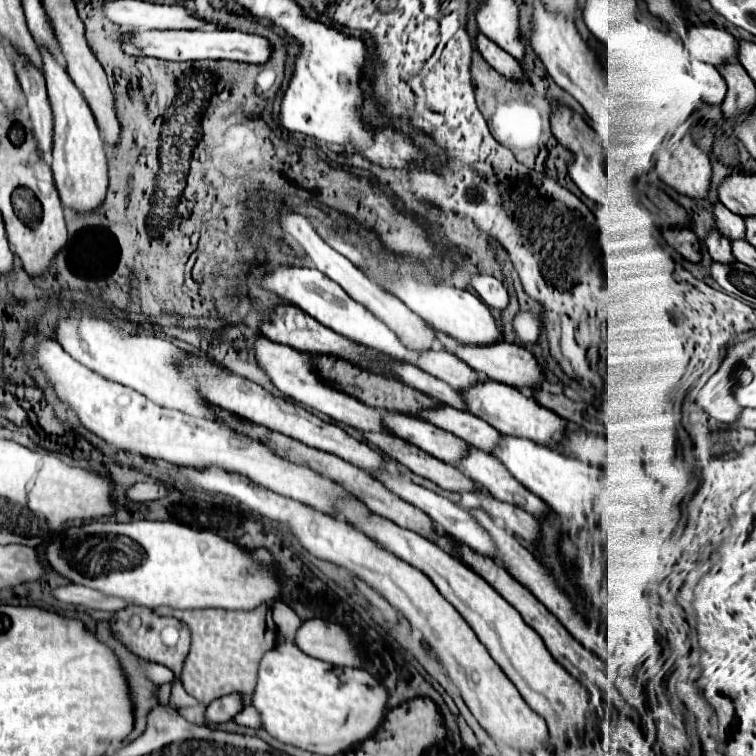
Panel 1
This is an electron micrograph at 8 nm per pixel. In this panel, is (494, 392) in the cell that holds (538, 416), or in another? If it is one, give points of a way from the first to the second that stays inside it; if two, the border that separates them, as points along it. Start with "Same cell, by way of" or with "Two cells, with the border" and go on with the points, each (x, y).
Same cell, by way of (516, 407)

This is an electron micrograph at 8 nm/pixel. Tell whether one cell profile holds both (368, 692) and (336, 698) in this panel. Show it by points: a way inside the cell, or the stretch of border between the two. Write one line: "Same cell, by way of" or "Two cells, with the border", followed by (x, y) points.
Same cell, by way of (352, 694)

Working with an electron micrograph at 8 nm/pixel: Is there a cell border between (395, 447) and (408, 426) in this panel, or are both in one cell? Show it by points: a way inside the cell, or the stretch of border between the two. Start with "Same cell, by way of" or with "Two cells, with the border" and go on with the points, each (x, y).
Two cells, with the border (389, 433), (397, 435), (400, 439), (405, 439), (408, 443), (413, 443), (422, 451), (436, 457), (436, 459), (441, 459), (446, 463), (455, 465)

